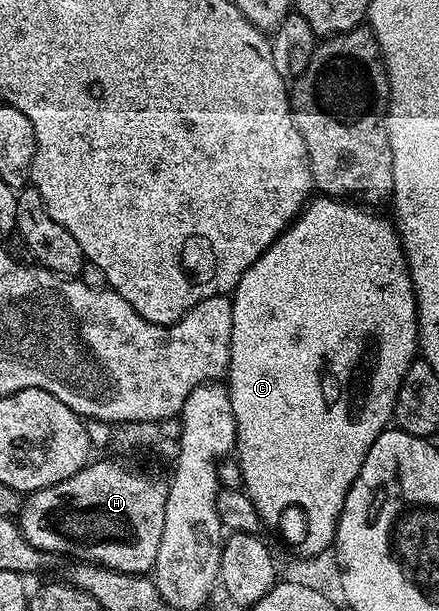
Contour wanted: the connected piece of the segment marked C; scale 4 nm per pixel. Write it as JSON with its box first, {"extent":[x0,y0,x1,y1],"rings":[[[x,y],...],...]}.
{"extent":[229,196,419,555],"rings":[[[319,196],[308,205],[304,213],[283,231],[283,236],[269,247],[266,254],[245,272],[233,291],[233,336],[231,337],[231,364],[229,367],[229,393],[235,413],[235,448],[243,477],[242,489],[257,508],[264,527],[275,526],[287,510],[296,506],[303,513],[303,522],[283,522],[279,534],[296,550],[296,555],[312,555],[316,551],[330,551],[335,526],[339,523],[339,510],[345,504],[347,487],[353,484],[355,472],[361,468],[363,455],[369,452],[380,430],[389,426],[389,416],[395,413],[395,391],[401,388],[403,374],[409,372],[413,352],[419,349],[419,317],[413,301],[411,271],[405,268],[403,245],[397,237],[394,221],[379,222],[375,212],[365,212],[359,204],[341,204],[338,198]]]}

